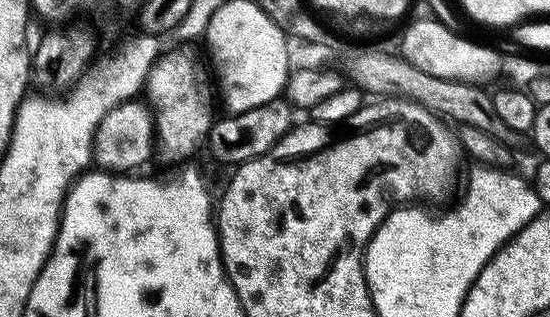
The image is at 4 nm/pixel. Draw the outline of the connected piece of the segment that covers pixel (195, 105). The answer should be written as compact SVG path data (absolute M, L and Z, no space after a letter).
M175 49L177 51L173 52L171 55L164 58L162 56L161 58L158 58L156 62L150 66L148 72L147 72L147 91L149 87L149 99L147 98L148 104L151 106L151 110L153 113L153 116L155 118L155 139L156 142L159 144L160 150L161 147L163 150L166 151L169 155L189 155L192 153L193 150L196 149L197 146L202 146L203 140L208 136L210 127L213 126L215 122L215 116L213 116L213 99L211 96L209 96L209 81L211 85L211 79L208 75L205 76L205 71L203 68L200 67L199 64L197 64L197 59L195 56L192 55L191 52L185 51L189 49Z

